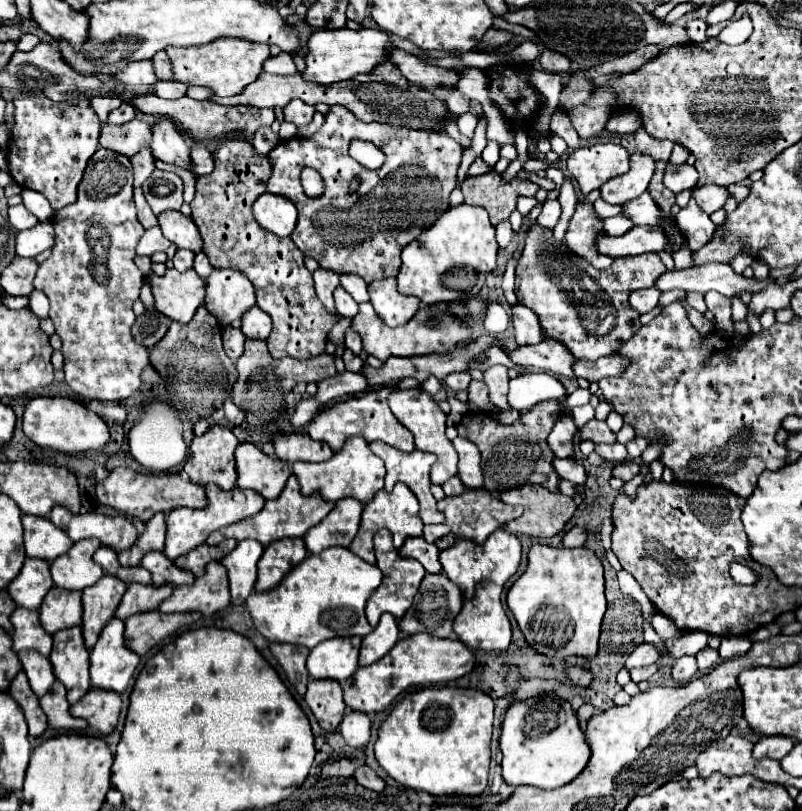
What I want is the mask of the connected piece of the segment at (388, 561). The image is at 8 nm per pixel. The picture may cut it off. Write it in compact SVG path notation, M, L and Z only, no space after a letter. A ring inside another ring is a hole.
M381 529L375 539L375 555L377 555L377 567L381 569L383 573L383 581L381 585L375 589L375 593L371 595L371 599L367 601L367 621L375 627L377 625L377 619L379 615L383 613L391 613L395 619L401 619L405 615L405 611L411 607L413 603L413 597L419 589L419 583L421 579L425 577L425 569L415 561L415 559L405 559L399 555L399 551L393 547L393 541L391 541L391 533L387 529Z

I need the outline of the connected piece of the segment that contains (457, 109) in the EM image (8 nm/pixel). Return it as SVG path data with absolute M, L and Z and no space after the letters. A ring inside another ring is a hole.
M453 91L447 99L449 99L447 103L449 103L449 111L451 111L451 113L461 115L461 113L469 111L469 99L467 99L467 97L463 97L459 91Z

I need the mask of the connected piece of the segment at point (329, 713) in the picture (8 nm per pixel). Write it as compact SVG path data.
M311 681L305 701L325 731L337 731L345 713L343 689L337 681Z

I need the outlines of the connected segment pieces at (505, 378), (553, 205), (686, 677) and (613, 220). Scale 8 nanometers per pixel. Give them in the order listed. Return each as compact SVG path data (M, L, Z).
M493 365L483 373L483 383L489 387L489 401L497 409L509 409L507 403L507 385L509 385L509 375L507 375L505 365Z
M549 197L549 199L545 201L545 205L543 205L541 215L537 217L537 223L539 223L541 227L553 229L553 227L557 225L559 215L561 215L561 205L559 205L559 201L557 201L555 197Z
M681 657L673 665L673 679L679 681L679 683L689 683L695 673L697 673L695 657Z
M615 215L615 217L609 217L609 219L603 219L603 229L605 233L609 235L623 235L625 231L629 231L633 227L633 223L625 217L625 215Z

